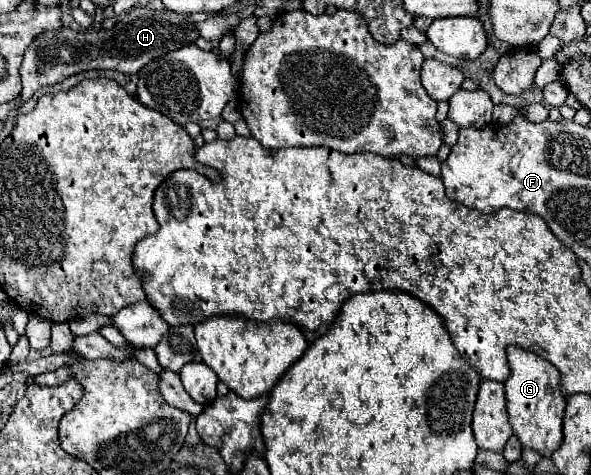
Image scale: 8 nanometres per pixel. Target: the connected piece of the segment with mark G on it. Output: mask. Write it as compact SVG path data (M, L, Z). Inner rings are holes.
M508 347L508 363L512 373L504 385L506 385L508 417L514 435L520 439L522 447L530 447L538 451L542 457L550 457L562 443L562 417L564 417L566 397L558 387L560 373L552 363L522 347Z

